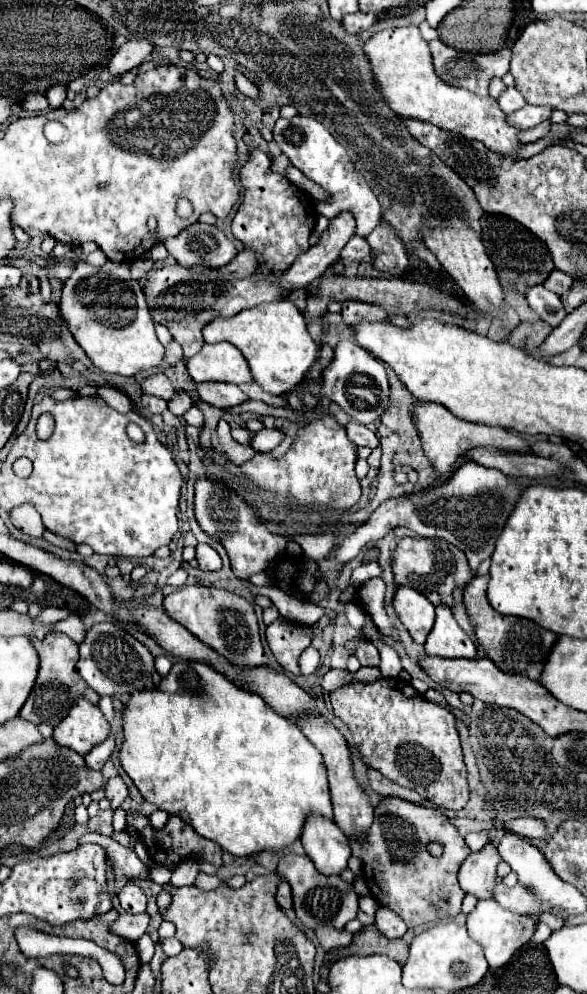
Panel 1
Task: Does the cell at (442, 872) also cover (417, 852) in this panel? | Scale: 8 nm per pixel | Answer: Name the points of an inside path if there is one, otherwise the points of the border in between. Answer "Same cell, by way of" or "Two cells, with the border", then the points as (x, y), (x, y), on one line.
Same cell, by way of (430, 865)

